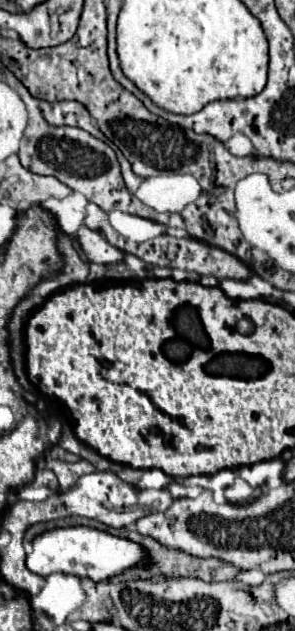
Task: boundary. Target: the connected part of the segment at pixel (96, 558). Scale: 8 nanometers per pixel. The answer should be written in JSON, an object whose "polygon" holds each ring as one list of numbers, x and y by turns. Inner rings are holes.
{"polygon":[[63,527,63,529,43,531,41,535,35,537,33,551,27,555,27,569,43,577,49,573,69,573,81,579,89,577,91,581,105,581,141,561,145,563,147,555,133,541,119,539,89,527]]}

